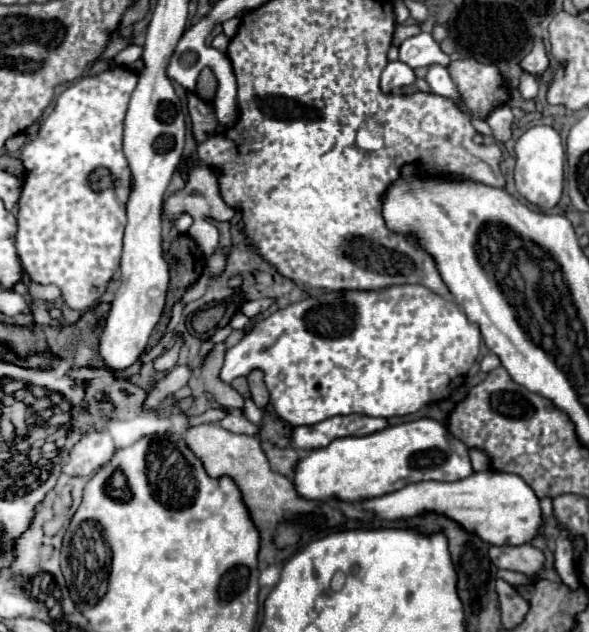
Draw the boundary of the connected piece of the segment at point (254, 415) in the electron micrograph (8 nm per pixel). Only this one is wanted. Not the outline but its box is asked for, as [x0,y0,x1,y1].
[242,399,264,423]

